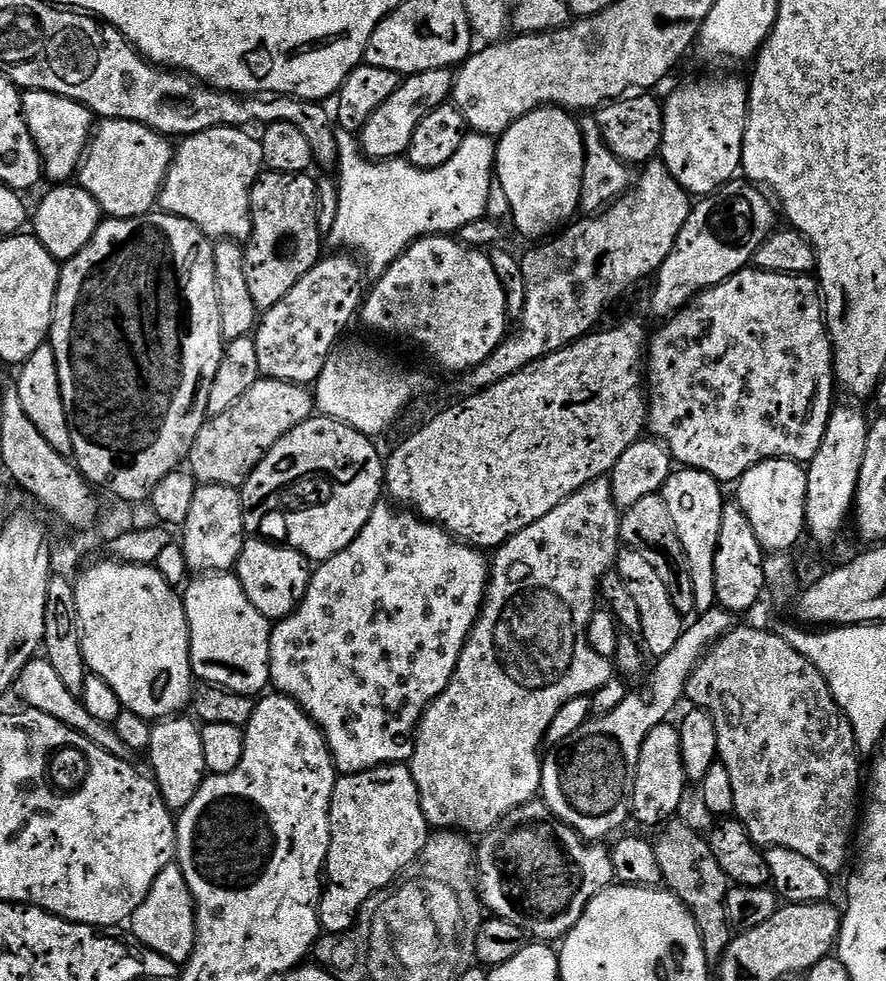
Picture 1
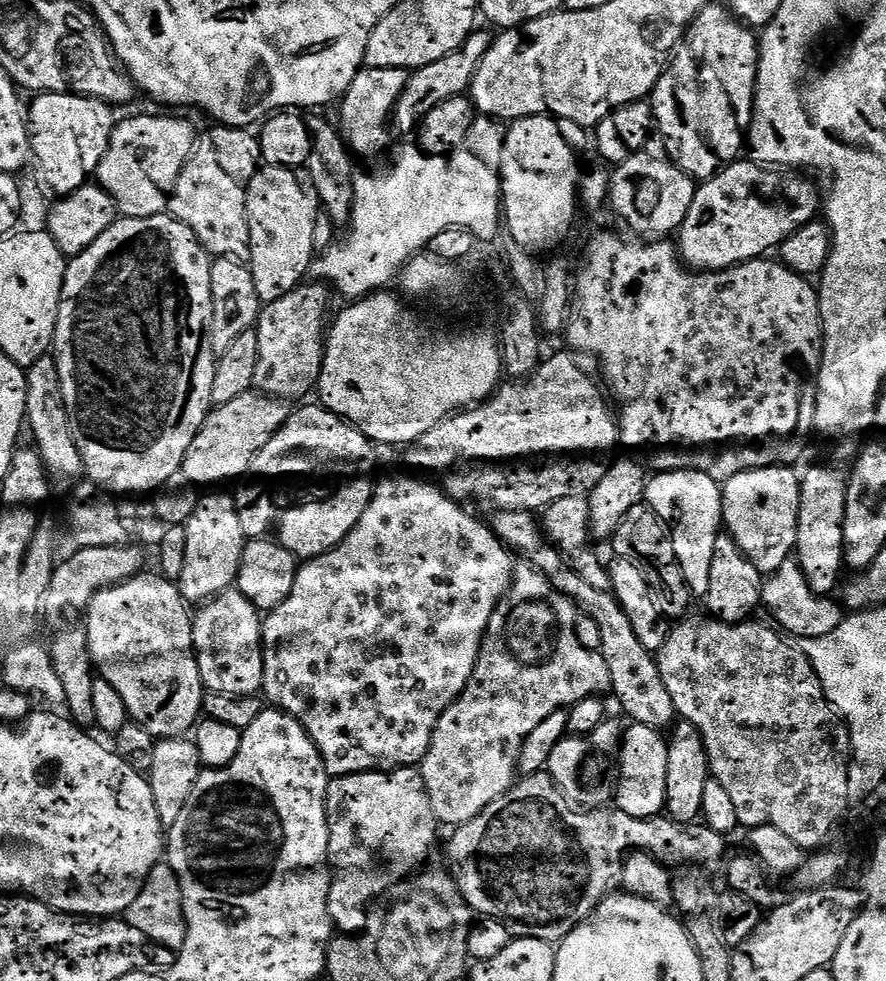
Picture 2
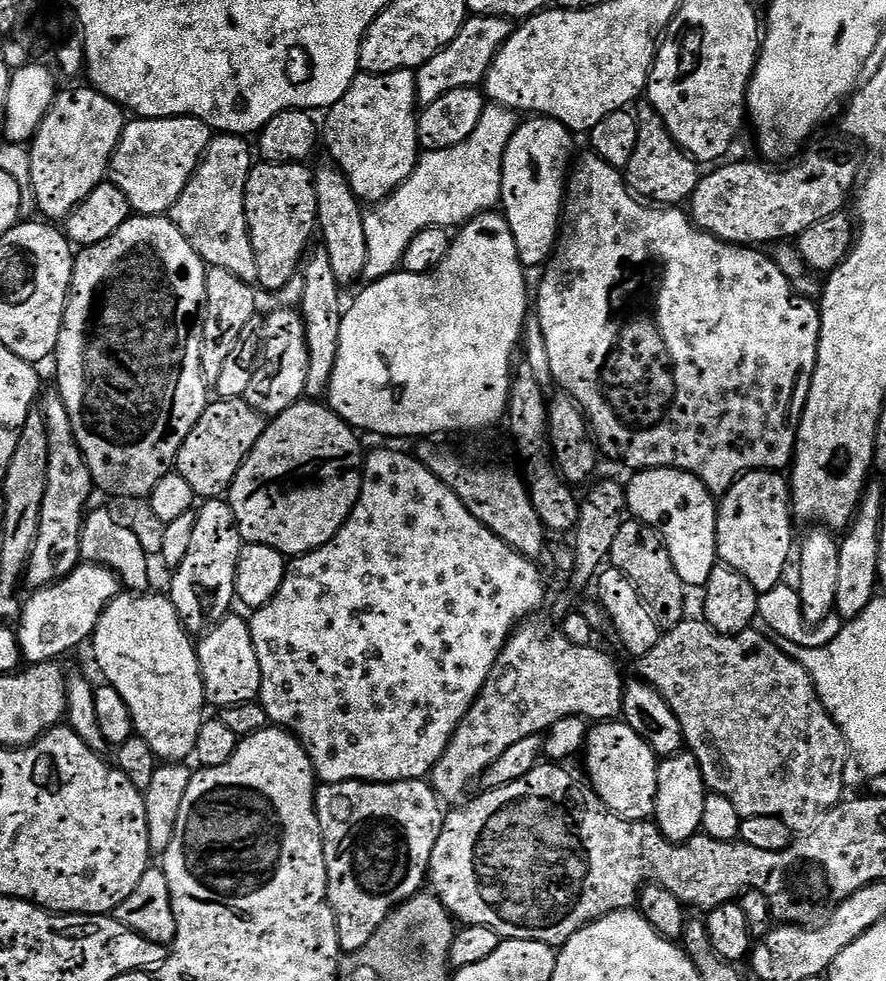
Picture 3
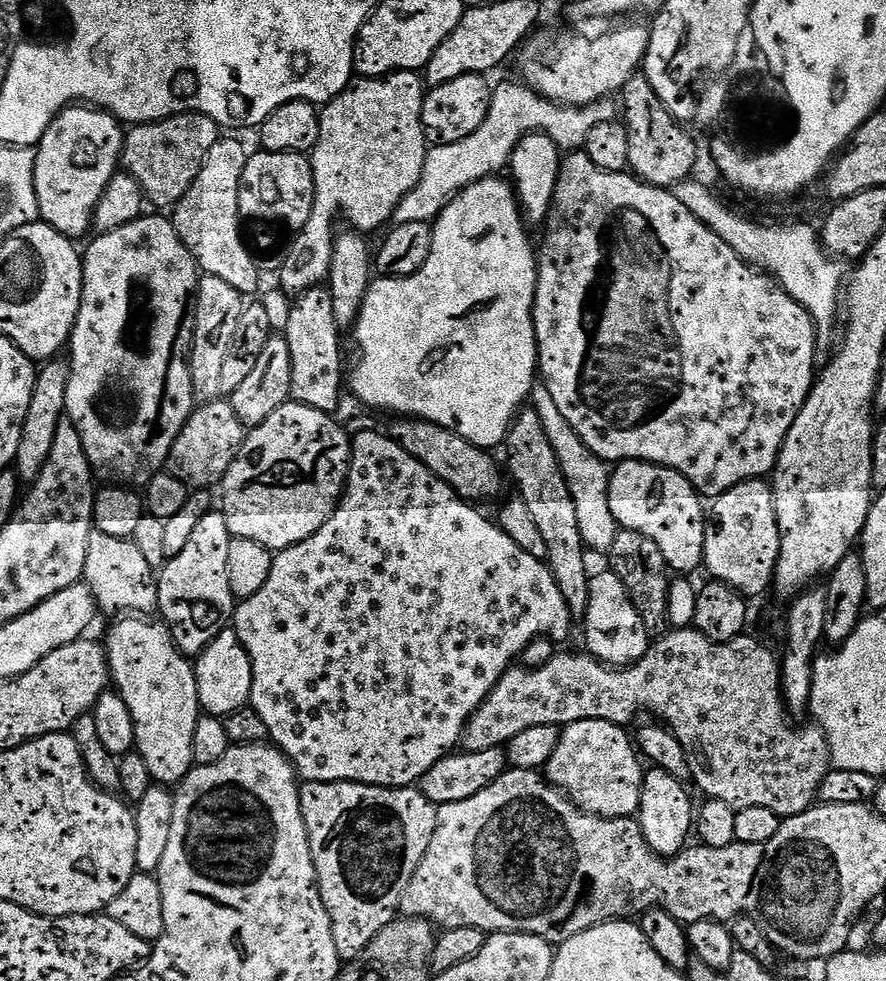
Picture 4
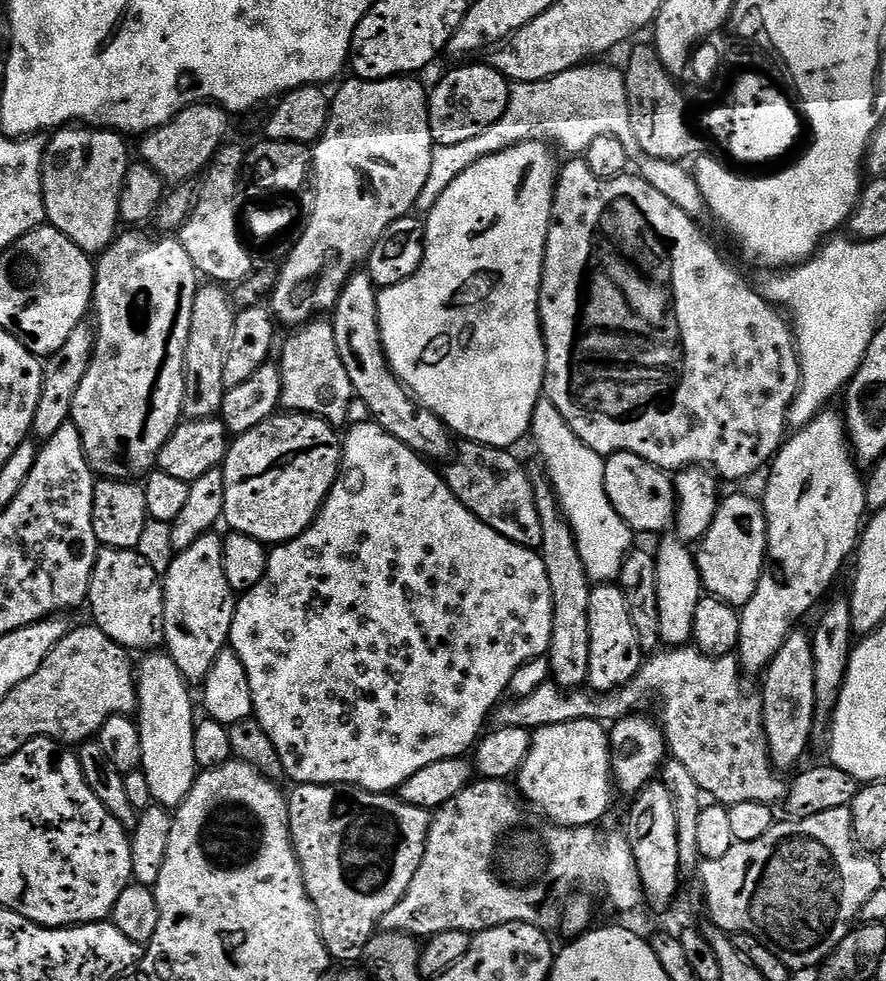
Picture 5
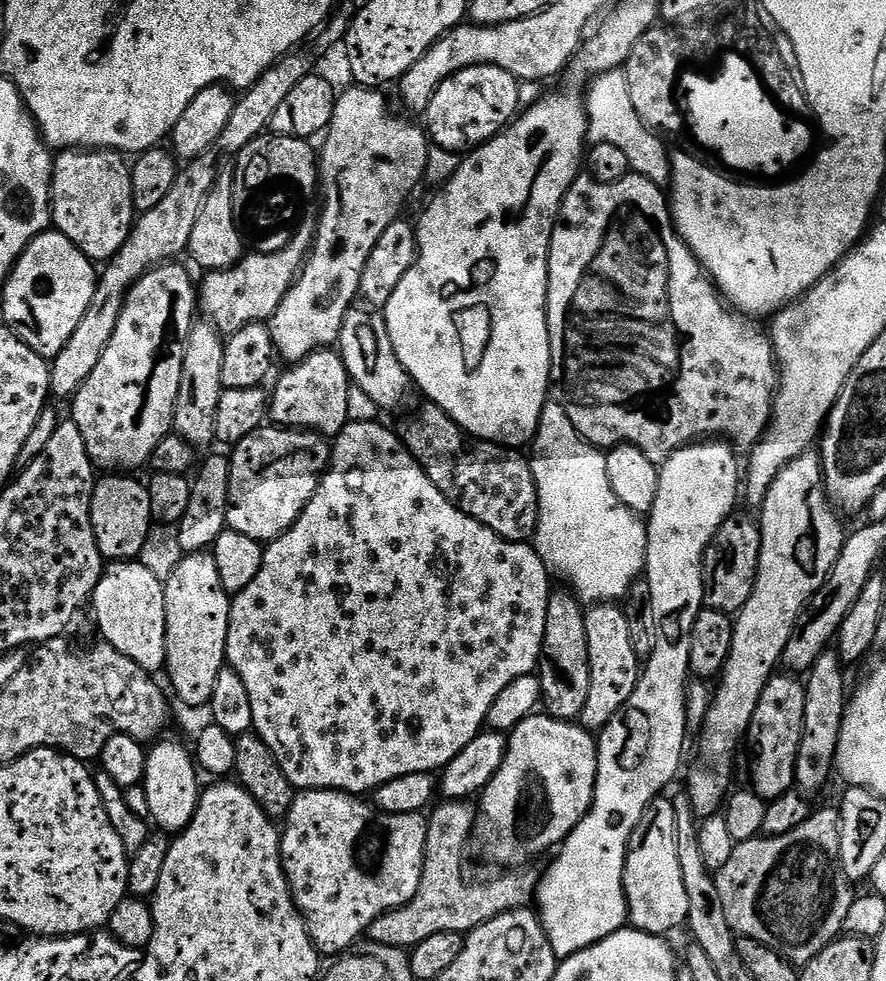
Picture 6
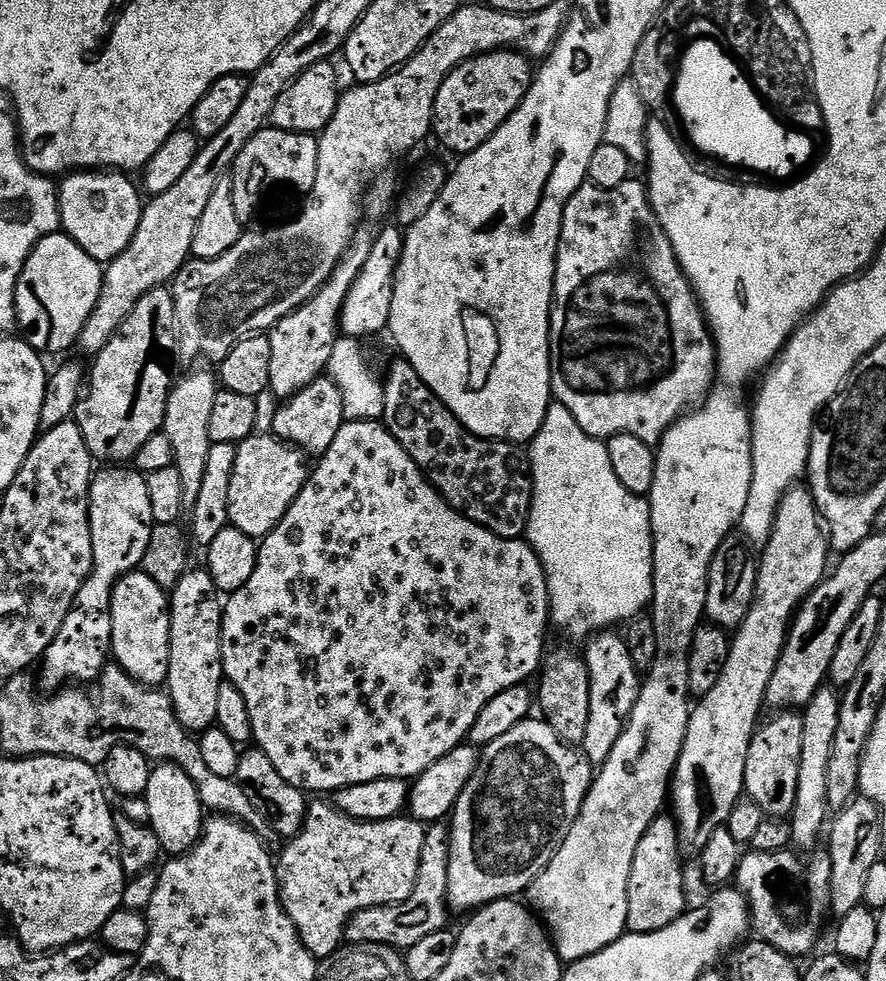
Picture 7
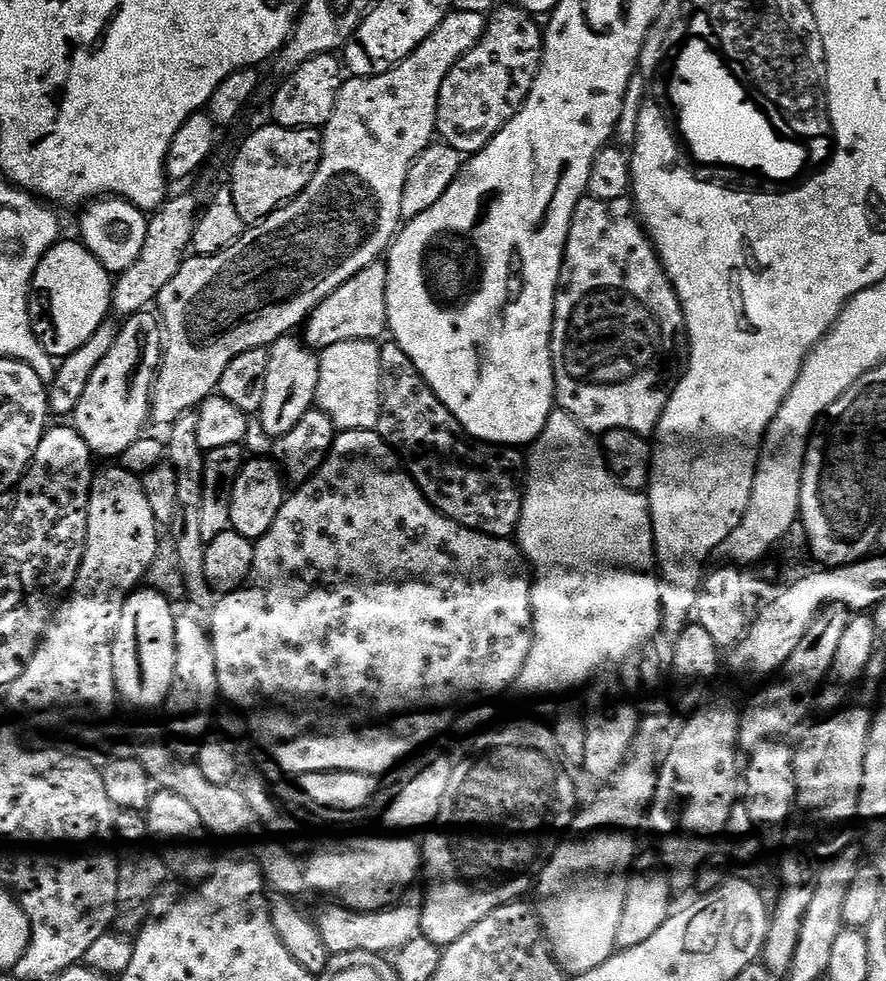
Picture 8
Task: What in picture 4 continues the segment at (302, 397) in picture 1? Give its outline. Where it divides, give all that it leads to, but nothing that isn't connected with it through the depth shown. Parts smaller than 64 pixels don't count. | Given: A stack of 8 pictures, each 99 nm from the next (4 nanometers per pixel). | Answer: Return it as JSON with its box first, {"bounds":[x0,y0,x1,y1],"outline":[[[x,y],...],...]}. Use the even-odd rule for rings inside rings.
{"bounds":[166,398,245,489],"outline":[[[221,398],[209,404],[201,404],[188,417],[178,438],[174,438],[166,471],[178,478],[178,482],[188,485],[189,489],[211,489],[211,484],[219,485],[226,470],[230,470],[245,435],[244,423],[240,421],[238,414],[234,414],[234,406],[227,399]]]}

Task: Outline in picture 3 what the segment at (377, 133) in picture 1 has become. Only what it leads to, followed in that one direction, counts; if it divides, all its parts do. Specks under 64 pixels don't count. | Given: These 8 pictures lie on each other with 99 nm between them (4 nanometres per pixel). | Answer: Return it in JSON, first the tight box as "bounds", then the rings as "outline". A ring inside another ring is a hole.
{"bounds":[415,15,513,105],"outline":[[[469,15],[462,26],[462,30],[458,30],[458,34],[446,47],[441,48],[440,52],[434,54],[434,58],[430,58],[422,67],[415,69],[417,101],[419,101],[421,105],[438,102],[438,98],[442,98],[442,94],[450,94],[450,90],[474,88],[483,85],[484,81],[488,79],[488,71],[494,62],[494,58],[500,53],[500,47],[512,37],[513,31],[513,21],[503,16]]]}

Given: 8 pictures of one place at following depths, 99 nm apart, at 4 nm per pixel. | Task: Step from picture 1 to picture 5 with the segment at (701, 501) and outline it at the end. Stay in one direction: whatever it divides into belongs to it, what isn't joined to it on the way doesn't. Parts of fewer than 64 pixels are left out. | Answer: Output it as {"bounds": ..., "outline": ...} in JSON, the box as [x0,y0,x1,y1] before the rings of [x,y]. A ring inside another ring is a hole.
{"bounds":[604,452,676,533],"outline":[[[616,452],[604,462],[604,485],[606,494],[627,522],[633,533],[660,532],[673,523],[676,514],[676,489],[674,480],[662,468],[655,468],[650,462],[638,458],[638,454]]]}

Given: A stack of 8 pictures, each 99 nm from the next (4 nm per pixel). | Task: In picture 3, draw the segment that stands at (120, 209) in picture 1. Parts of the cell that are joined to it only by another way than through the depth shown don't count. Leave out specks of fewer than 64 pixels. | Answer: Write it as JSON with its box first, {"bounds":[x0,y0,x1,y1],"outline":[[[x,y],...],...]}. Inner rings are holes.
{"bounds":[111,116,213,216],"outline":[[[171,116],[161,120],[129,119],[112,155],[111,183],[116,184],[122,194],[126,194],[135,215],[163,216],[171,213],[174,202],[178,202],[182,190],[186,190],[188,179],[196,173],[197,166],[204,159],[204,151],[208,149],[213,135],[213,129],[203,124],[197,116]]]}

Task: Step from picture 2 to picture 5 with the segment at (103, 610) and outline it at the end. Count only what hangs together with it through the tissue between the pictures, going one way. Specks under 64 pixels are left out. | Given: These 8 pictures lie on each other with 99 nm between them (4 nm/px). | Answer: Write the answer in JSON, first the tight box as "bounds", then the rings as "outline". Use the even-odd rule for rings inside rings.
{"bounds":[134,650,198,810],"outline":[[[160,650],[145,656],[148,657],[134,668],[137,706],[134,719],[140,736],[140,768],[146,778],[146,786],[150,786],[153,801],[161,808],[175,810],[186,798],[198,775],[193,748],[198,720],[192,717],[189,685],[176,663]]]}

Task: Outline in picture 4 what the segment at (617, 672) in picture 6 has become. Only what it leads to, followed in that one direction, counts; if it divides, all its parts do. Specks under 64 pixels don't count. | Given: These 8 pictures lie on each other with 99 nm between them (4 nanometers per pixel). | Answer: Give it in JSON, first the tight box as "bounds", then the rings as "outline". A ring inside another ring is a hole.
{"bounds":[582,570,650,668],"outline":[[[610,570],[603,571],[589,579],[589,604],[582,617],[585,649],[587,655],[609,668],[629,668],[647,654],[650,637],[622,578]]]}

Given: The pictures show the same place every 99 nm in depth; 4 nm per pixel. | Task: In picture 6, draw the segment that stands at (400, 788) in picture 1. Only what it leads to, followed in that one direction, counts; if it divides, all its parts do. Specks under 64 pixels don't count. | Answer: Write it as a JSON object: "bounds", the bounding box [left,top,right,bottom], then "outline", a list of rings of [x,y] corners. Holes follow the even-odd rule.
{"bounds":[280,788,428,957],"outline":[[[309,788],[297,791],[282,824],[280,861],[288,879],[292,900],[304,917],[312,945],[321,957],[339,957],[368,927],[386,912],[400,908],[414,894],[422,882],[424,869],[424,843],[428,833],[427,819],[421,813],[386,814],[375,803],[351,792],[338,792],[334,788]]]}

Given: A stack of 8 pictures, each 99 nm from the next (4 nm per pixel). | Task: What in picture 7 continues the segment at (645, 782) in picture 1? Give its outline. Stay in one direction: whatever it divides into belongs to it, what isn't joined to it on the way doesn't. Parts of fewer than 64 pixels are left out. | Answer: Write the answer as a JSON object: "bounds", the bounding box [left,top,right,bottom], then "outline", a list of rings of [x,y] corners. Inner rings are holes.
{"bounds":[448,718,594,913],"outline":[[[540,718],[523,720],[514,730],[502,734],[495,742],[490,742],[480,752],[480,763],[476,765],[470,782],[462,790],[458,802],[452,808],[450,827],[448,828],[448,906],[449,909],[471,913],[479,910],[485,904],[493,904],[496,900],[507,900],[527,893],[529,886],[536,881],[536,876],[552,861],[554,854],[562,846],[566,834],[572,829],[572,823],[578,818],[582,810],[582,802],[590,790],[594,779],[593,765],[589,764],[588,757],[581,754],[573,745],[565,744],[558,734],[545,724]]]}

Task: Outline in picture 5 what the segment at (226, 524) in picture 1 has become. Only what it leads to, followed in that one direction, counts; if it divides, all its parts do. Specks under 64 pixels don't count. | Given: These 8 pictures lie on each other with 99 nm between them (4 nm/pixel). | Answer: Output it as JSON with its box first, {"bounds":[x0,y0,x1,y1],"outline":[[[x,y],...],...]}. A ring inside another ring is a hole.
{"bounds":[162,531,237,682],"outline":[[[215,531],[207,532],[188,548],[179,549],[162,576],[162,640],[165,645],[168,643],[166,654],[188,682],[202,682],[208,677],[212,659],[229,643],[230,626],[236,613],[237,597],[226,582],[224,541],[216,535]]]}

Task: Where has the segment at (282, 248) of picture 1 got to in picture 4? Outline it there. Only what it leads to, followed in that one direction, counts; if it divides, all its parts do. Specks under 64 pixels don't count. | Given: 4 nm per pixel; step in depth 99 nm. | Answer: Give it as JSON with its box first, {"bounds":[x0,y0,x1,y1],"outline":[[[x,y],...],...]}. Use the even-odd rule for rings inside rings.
{"bounds":[240,151,314,226],"outline":[[[253,151],[244,167],[240,187],[241,205],[251,206],[258,214],[278,214],[289,223],[306,226],[314,210],[314,170],[311,159],[302,152]]]}

